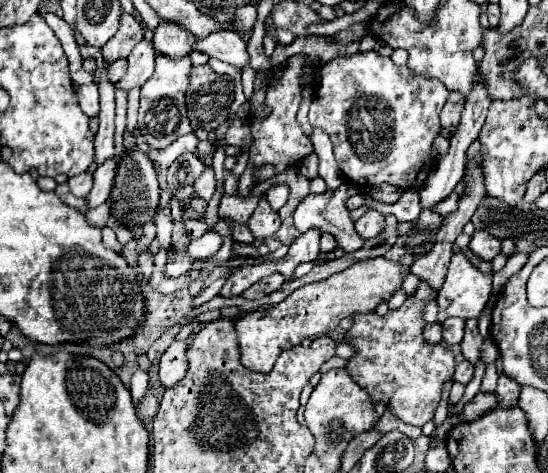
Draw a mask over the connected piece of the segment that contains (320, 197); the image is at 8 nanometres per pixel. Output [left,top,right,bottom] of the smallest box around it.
[292,182,364,252]

